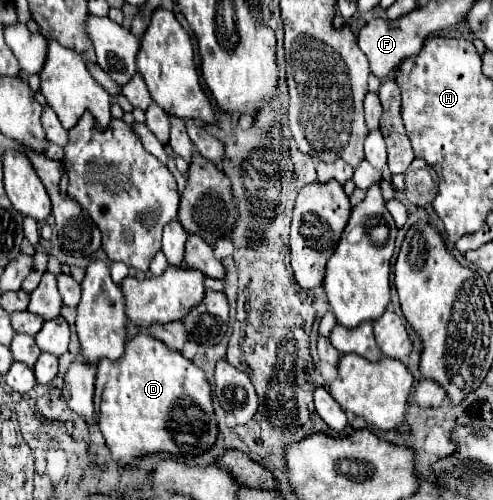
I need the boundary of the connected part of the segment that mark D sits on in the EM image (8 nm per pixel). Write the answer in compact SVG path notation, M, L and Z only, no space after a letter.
M136 334L134 338L126 340L124 354L118 360L100 360L96 366L96 392L94 392L94 406L96 406L96 420L104 434L106 446L112 452L112 458L118 464L126 464L128 460L146 454L146 452L172 452L172 454L188 454L196 456L208 450L216 440L216 418L210 398L210 384L206 374L194 366L188 358L184 358L176 350L168 350L166 344L160 344L150 334Z

